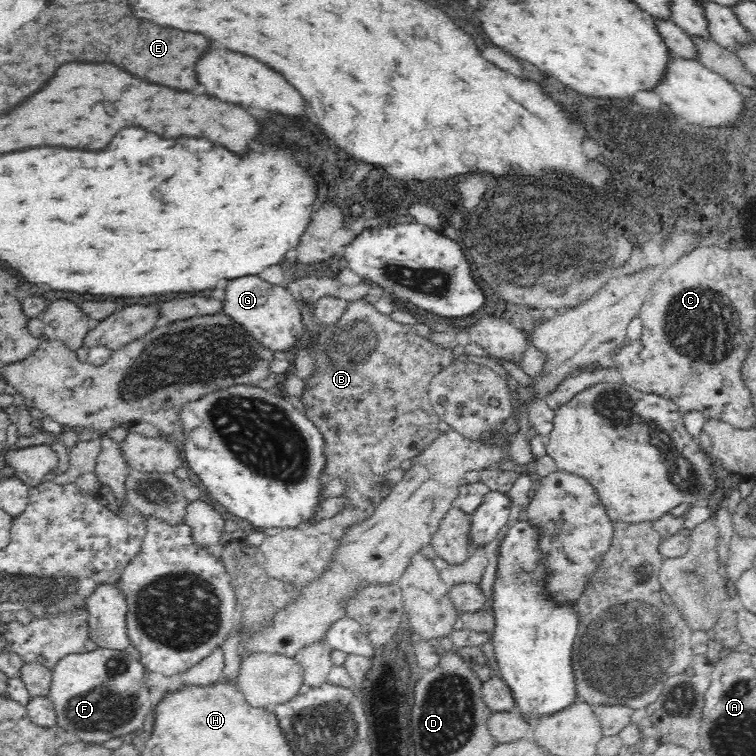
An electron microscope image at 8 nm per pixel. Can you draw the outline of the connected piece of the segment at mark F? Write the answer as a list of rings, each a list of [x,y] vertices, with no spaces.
[[[100,647],[58,659],[51,668],[47,694],[54,707],[54,724],[87,743],[103,744],[116,736],[134,735],[153,708],[150,693],[142,681],[143,665],[131,659],[126,651]]]

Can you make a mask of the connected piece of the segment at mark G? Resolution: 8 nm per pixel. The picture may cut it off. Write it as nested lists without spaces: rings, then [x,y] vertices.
[[[256,274],[238,275],[224,288],[224,300],[220,301],[221,314],[228,315],[241,324],[264,346],[274,351],[289,350],[304,330],[300,308],[286,286],[273,285]]]

